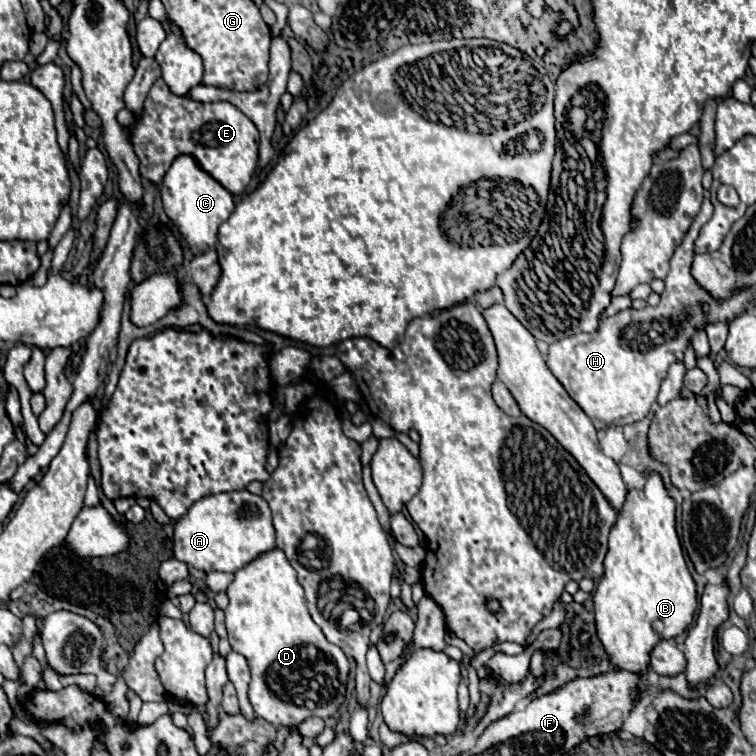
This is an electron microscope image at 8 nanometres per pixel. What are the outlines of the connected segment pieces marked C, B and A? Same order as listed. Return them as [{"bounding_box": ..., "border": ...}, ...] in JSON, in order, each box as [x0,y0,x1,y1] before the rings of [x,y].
[{"bounding_box":[160,154,234,254],"border":[[[180,154],[174,158],[172,166],[168,168],[160,184],[160,194],[168,218],[178,226],[178,230],[182,232],[194,254],[212,248],[212,244],[216,242],[218,226],[226,222],[230,212],[234,210],[232,194],[206,170],[202,170],[200,164],[190,154]]]},{"bounding_box":[594,472,698,674],"border":[[[648,472],[644,476],[644,488],[628,488],[626,500],[618,512],[614,528],[610,530],[608,552],[604,558],[604,576],[594,594],[596,610],[596,630],[600,642],[604,644],[612,664],[622,670],[646,674],[648,656],[658,640],[674,638],[682,634],[694,616],[698,606],[696,584],[688,572],[684,552],[676,534],[676,502],[668,494],[664,480],[658,472]]]},{"bounding_box":[174,490,274,572],"border":[[[248,490],[222,492],[194,502],[174,524],[174,558],[202,572],[236,572],[258,554],[272,550],[274,526],[266,500]]]}]

